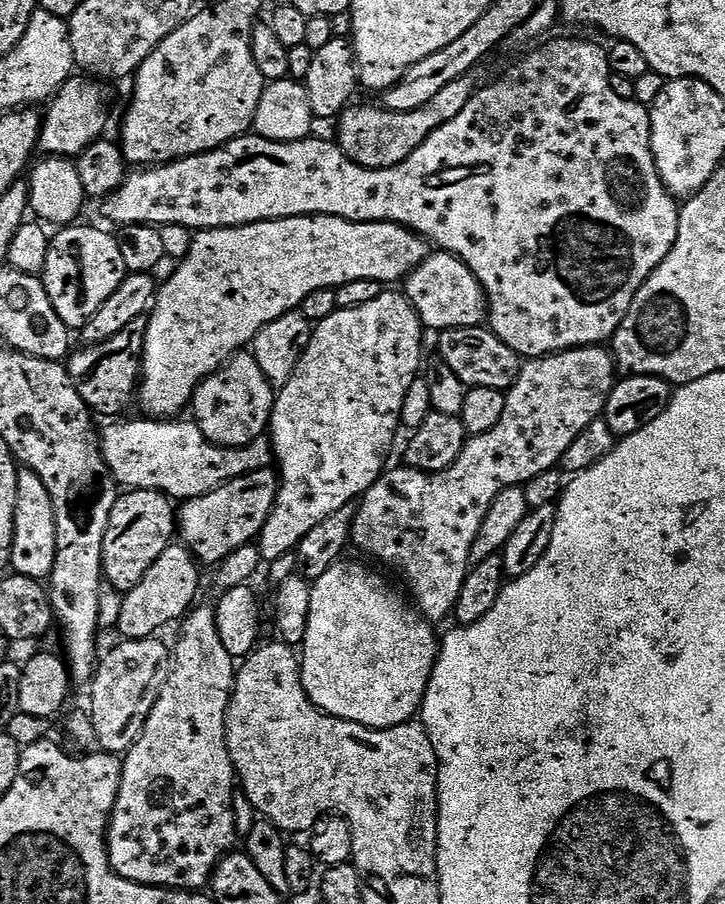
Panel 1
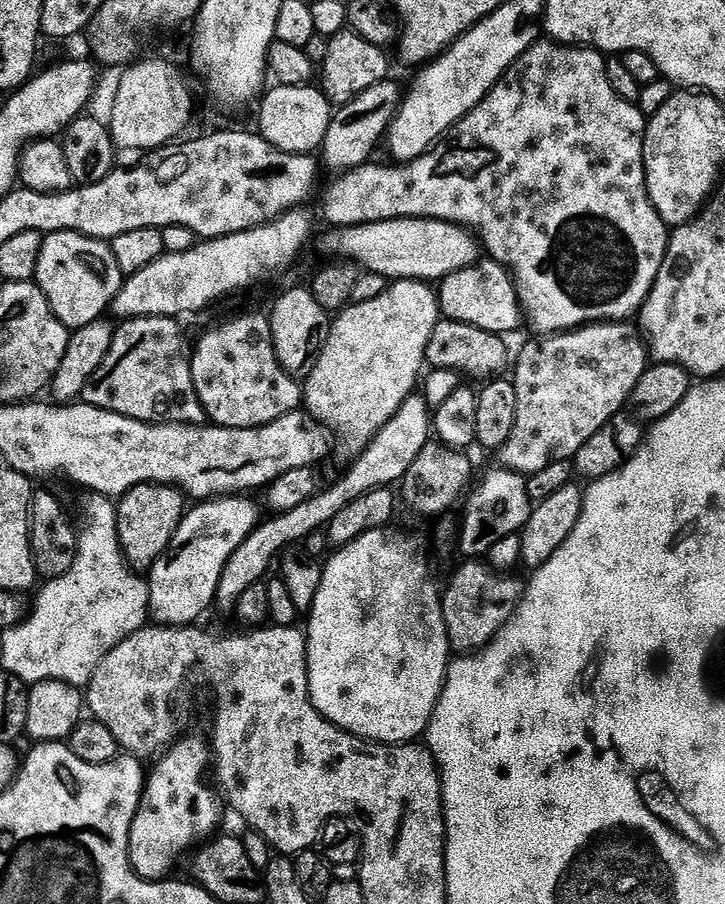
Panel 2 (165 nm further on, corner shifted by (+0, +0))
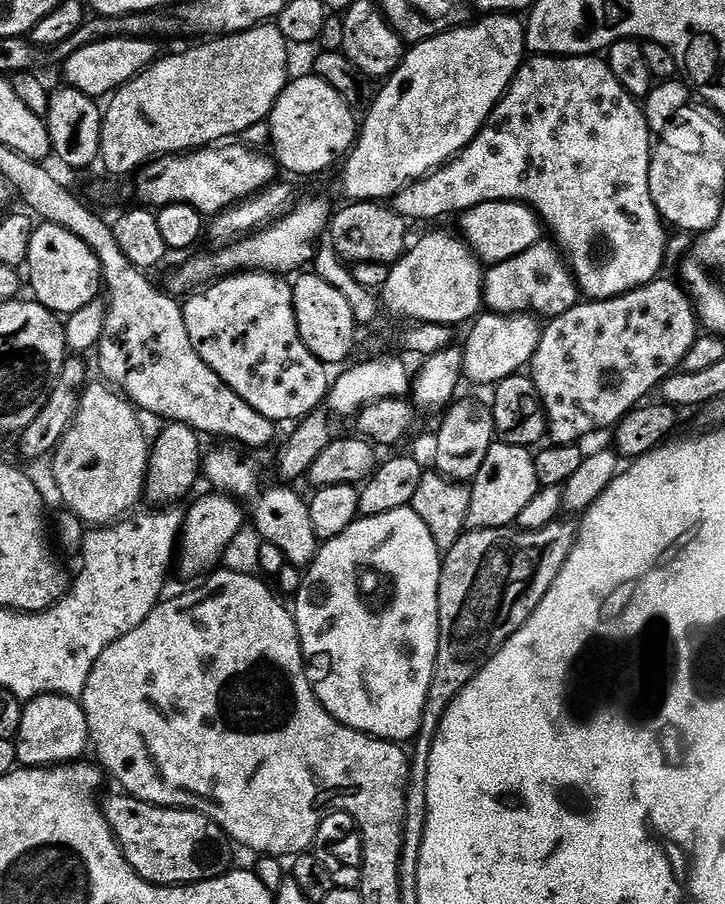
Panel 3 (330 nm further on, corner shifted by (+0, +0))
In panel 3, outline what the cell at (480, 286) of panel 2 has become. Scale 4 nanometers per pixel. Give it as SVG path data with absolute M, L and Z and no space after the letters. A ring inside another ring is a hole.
M547 243L535 244L532 249L522 253L518 258L491 265L484 272L484 304L489 313L506 317L531 314L536 318L541 318L540 316L551 318L566 314L566 310L581 303L582 293L576 285L576 277L572 275L563 255L551 243L548 243L549 245Z

